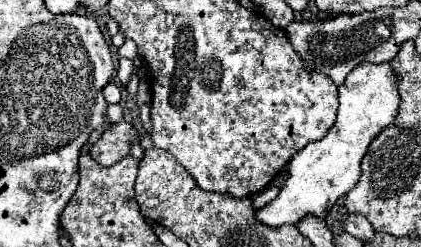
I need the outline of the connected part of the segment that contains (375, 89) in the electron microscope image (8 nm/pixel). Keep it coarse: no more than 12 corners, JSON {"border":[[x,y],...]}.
{"border":[[390,64],[338,88],[324,138],[288,160],[264,226],[326,218],[356,186],[370,140],[398,114]]}

